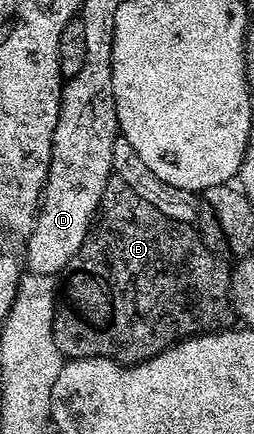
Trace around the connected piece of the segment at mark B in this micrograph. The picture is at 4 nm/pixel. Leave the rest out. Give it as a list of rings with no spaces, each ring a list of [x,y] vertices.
[[[110,177],[105,186],[105,215],[100,215],[101,223],[97,223],[97,231],[93,231],[93,239],[85,243],[85,251],[81,255],[77,254],[77,259],[73,259],[73,271],[63,273],[63,298],[59,303],[59,313],[53,319],[53,336],[55,345],[66,360],[71,359],[113,359],[116,363],[132,365],[142,363],[144,359],[150,359],[152,355],[158,355],[160,351],[165,351],[174,343],[190,339],[193,335],[208,335],[214,331],[220,331],[230,326],[229,318],[234,318],[235,312],[229,297],[229,277],[231,267],[222,256],[211,250],[201,239],[201,233],[196,226],[191,223],[180,223],[171,221],[171,217],[163,217],[155,205],[141,203],[137,195],[133,195],[131,185],[116,177]]]

